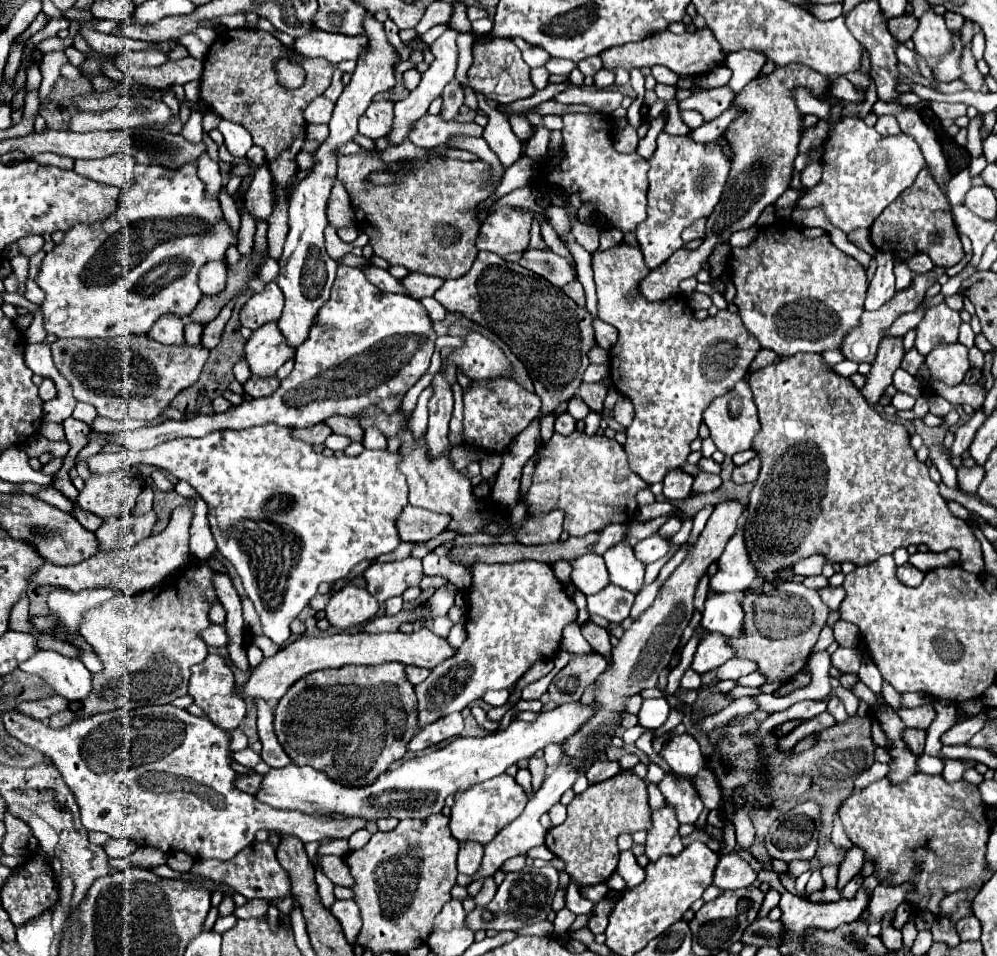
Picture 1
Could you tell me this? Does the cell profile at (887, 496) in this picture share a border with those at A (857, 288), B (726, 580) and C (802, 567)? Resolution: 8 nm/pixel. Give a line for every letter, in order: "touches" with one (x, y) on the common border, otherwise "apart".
A: touches (799, 353)
B: touches (748, 552)
C: touches (810, 556)

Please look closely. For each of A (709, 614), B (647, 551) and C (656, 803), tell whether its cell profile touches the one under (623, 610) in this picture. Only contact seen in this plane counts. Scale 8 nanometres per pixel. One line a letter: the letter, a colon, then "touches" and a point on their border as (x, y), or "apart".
A: apart
B: apart
C: apart

